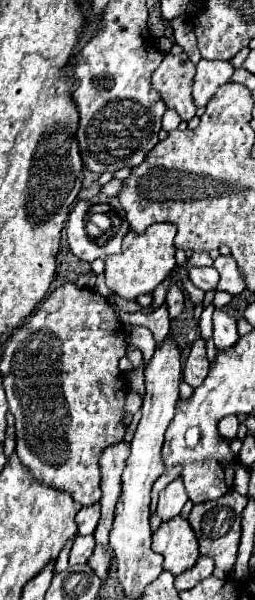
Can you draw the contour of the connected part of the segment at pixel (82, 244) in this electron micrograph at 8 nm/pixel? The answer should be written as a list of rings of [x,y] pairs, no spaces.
[[[78,200],[74,210],[70,212],[68,218],[68,244],[70,250],[84,262],[94,262],[96,258],[106,258],[108,254],[120,252],[120,242],[118,240],[108,240],[106,244],[98,244],[86,234],[86,216],[88,216],[88,200]]]

